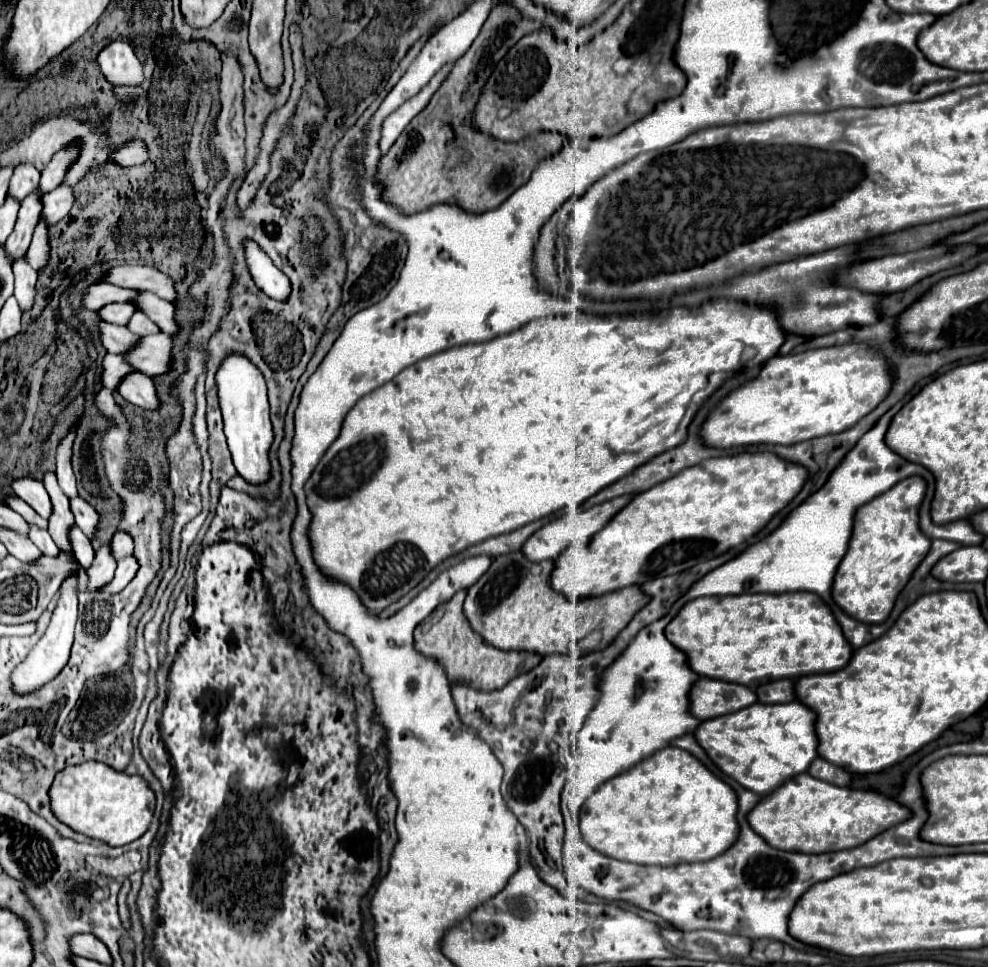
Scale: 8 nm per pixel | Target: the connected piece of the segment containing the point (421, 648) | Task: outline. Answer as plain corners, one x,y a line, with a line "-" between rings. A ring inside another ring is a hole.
467,591
455,593
455,597
443,605
439,605
423,623
415,629
415,649
425,655
439,661
443,667
447,679
451,685
465,683
473,689
481,691
497,691
505,687
513,677
527,673
539,665
541,657
533,653
517,653
517,651
499,651
491,645
485,645
479,635
471,631
467,625
467,619
463,617
463,599

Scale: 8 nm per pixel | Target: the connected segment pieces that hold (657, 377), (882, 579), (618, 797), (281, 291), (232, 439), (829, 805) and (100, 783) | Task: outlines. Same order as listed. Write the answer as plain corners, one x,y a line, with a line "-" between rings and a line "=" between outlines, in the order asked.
719,299
715,303
705,303
703,307
693,311
679,307
651,315
601,317
573,313
567,317
547,317
523,325
523,329
517,329
511,335
495,337
485,343
459,345
417,361
415,365
403,369
389,383
381,385
353,405
351,413
347,413
347,417
343,419
341,433
335,439
335,445
331,445
323,453
321,461
305,481
303,489
307,495
307,507
311,511
307,537
313,561
325,577
349,585
359,595
369,613
381,613
391,603
405,597
413,587
417,587
425,579
425,575
447,557
461,553
483,539
515,531
559,509
579,507
599,489
611,485
611,481
619,481
619,477
625,477
627,473
631,473
631,469
655,457
655,453
663,453
663,449
673,449
675,445
681,445
687,437
689,421
693,419
701,403
727,377
735,375
737,369
751,369
759,363
765,363
771,355
777,355
783,341
785,333
783,329
779,329
775,313
767,313
767,309
759,305
=
907,477
857,509
849,551
837,567
831,587
833,601
857,621
883,623
899,591
905,587
919,561
929,553
931,539
923,537
917,515
925,497
925,487
923,477
=
679,747
655,751
629,771
605,781
581,807
581,833
595,851
639,865
679,865
713,859
725,853
739,835
735,819
735,791
715,777
699,759
=
245,239
243,249
245,249
245,263
249,267
249,273
255,281
255,285
263,293
267,293
271,299
287,301
287,297
291,293
289,277
273,265
269,255
253,239
=
229,353
215,373
215,383
229,451
233,455
233,463
239,475
243,475
251,483
267,481
269,477
267,451
273,441
273,431
269,421
269,401
263,373
243,353
=
799,773
767,797
763,797
749,811
747,821
751,829
775,849
799,853
829,853
839,849
853,849
883,833
891,825
905,821
907,817
907,807
875,791
845,789
815,779
809,773
=
87,761
83,767
65,767
53,779
49,791
53,815
69,825
73,831
91,839
105,841
111,847
127,845
139,839
155,809
155,795
139,775
125,775
103,763

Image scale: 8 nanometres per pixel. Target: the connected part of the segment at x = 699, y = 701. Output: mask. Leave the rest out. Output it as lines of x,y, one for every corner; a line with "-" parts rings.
699,677
689,693
689,711
693,717
705,721
723,713
739,711
755,701
755,693
745,685

